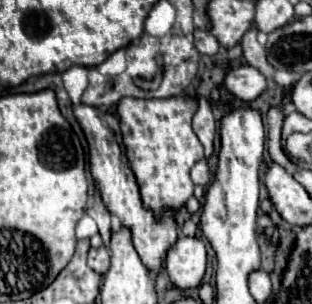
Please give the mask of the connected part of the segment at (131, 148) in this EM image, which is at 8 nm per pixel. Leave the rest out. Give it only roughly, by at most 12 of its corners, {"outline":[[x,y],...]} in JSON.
{"outline":[[122,98],[144,204],[178,210],[204,158],[196,100]]}

